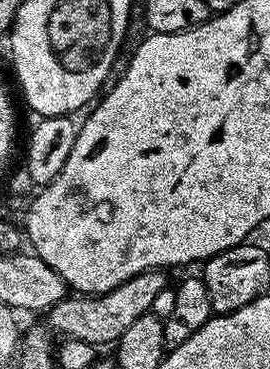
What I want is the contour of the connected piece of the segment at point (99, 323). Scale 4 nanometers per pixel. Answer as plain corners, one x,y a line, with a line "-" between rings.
149,270
140,276
132,276
132,280
128,280
124,284
120,284
116,288
112,288
112,292
100,294
97,296
67,296
62,301
56,303
49,311
50,326
56,333
62,334
67,339
76,341
86,341
95,348
102,348
109,344
117,343
120,336
124,336
124,328
129,328
135,320
140,320
140,316
150,313
152,308
152,300
156,300
156,296
160,296
160,292
167,289
167,275
161,270

